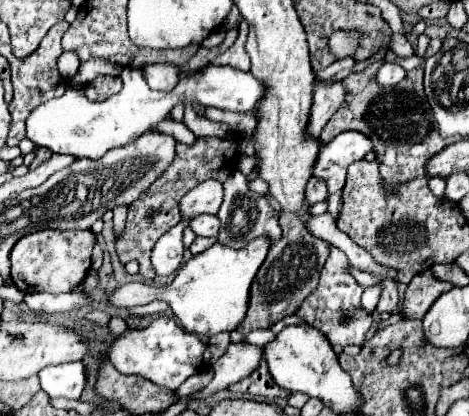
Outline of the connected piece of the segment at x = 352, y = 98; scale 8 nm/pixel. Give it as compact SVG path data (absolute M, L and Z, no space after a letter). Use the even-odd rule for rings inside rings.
M369 66L361 72L349 74L349 78L345 78L345 86L345 102L325 124L319 140L327 144L339 132L359 130L373 140L373 150L377 152L377 162L381 164L379 172L383 182L387 180L393 184L407 184L415 178L429 178L425 170L429 158L453 144L453 140L443 140L437 132L437 126L429 120L429 104L423 92L423 70L411 70L395 88L383 88L375 82L375 66Z

